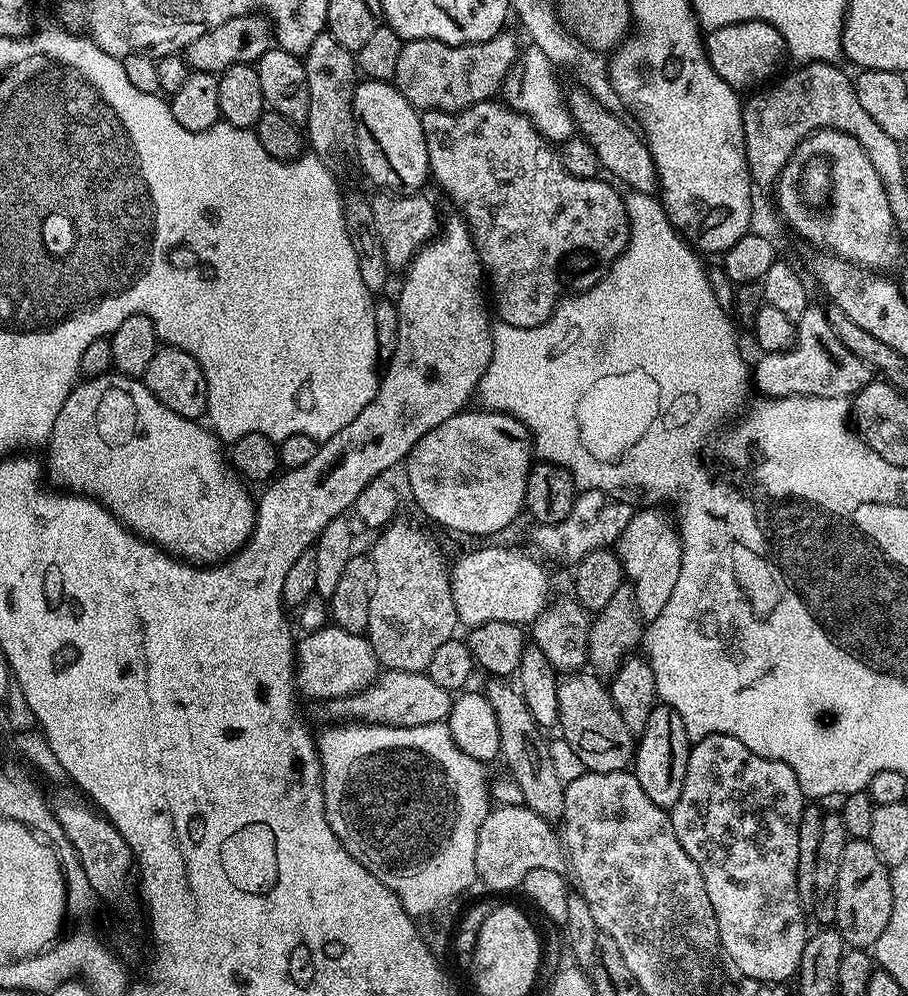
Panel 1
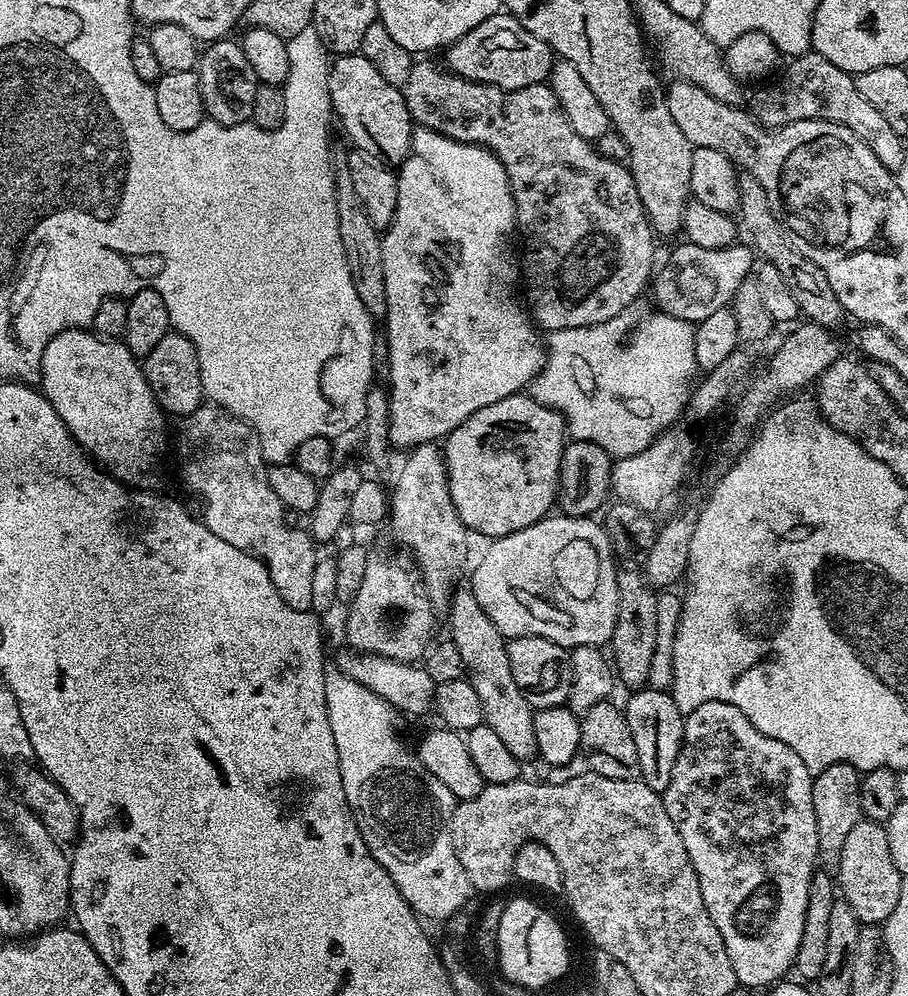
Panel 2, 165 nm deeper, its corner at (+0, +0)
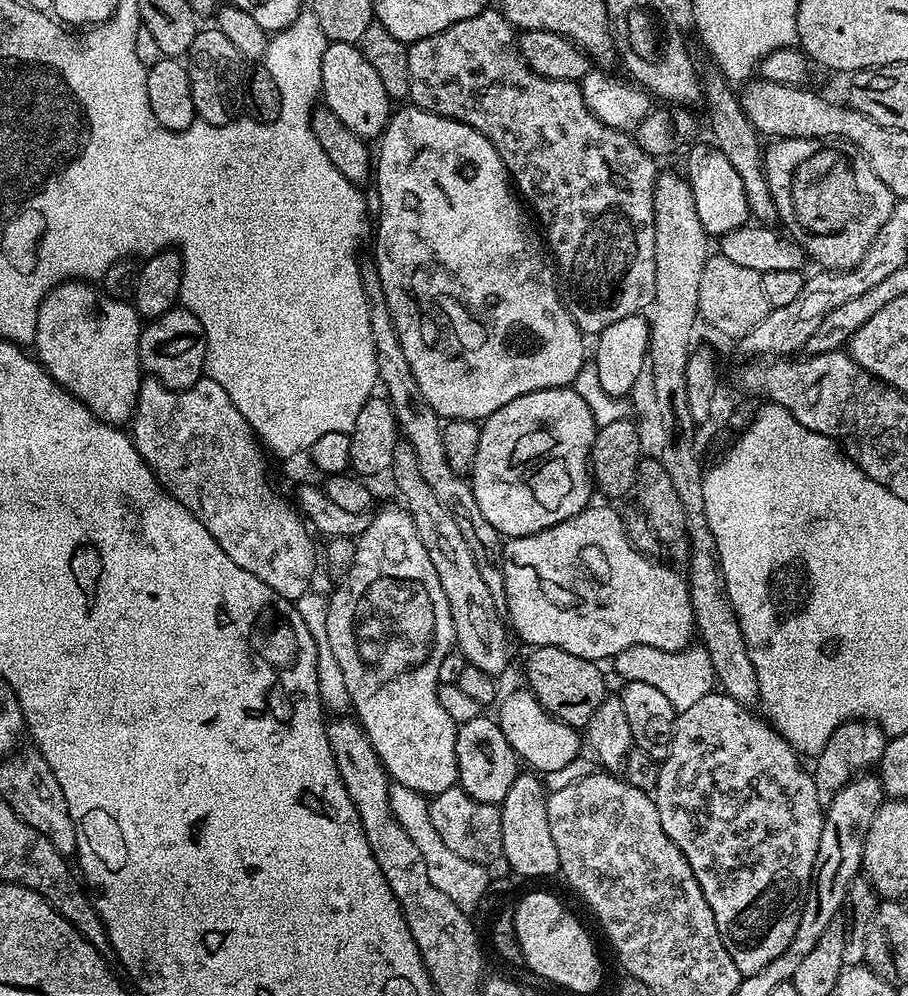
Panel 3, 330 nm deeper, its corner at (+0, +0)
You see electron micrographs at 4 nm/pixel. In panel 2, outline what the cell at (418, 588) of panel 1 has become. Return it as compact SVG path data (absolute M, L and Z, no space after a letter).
M439 443L417 444L407 453L404 465L396 476L396 485L390 488L390 503L386 515L392 523L392 536L404 548L412 551L415 567L422 587L433 609L444 610L449 605L456 579L468 560L468 536L470 530L462 522L454 502L450 498L448 471Z

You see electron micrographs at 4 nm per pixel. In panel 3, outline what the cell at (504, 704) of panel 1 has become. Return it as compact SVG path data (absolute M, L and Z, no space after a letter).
M397 441L389 473L403 500L402 506L410 513L418 538L437 571L442 585L442 598L448 601L451 618L454 619L457 649L463 654L465 663L476 666L478 670L490 674L493 678L499 677L508 664L508 630L501 613L500 616L498 614L498 602L490 594L489 587L478 571L472 548L466 542L461 527L438 498L434 497L434 492L422 478L414 448L408 441Z

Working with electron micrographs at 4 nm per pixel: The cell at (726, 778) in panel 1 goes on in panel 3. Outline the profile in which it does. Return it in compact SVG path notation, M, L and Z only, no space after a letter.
M720 690L710 691L694 706L679 713L676 718L676 730L672 733L672 744L668 748L668 756L659 765L660 773L654 793L658 818L662 818L662 830L666 830L674 846L682 850L686 862L690 862L690 870L694 870L694 878L698 878L698 886L702 894L706 894L710 910L714 910L714 922L718 926L718 934L730 958L734 958L734 966L738 966L741 977L762 970L762 966L770 966L770 962L774 962L774 958L778 958L778 954L782 954L782 950L790 946L790 938L794 938L794 930L798 930L798 918L802 918L802 906L806 902L806 894L812 881L812 871L818 854L818 838L822 838L825 813L818 798L816 783L812 781L812 773L807 767L804 769L800 765L801 757L796 749L787 744L771 724L757 716L745 705L724 695Z

